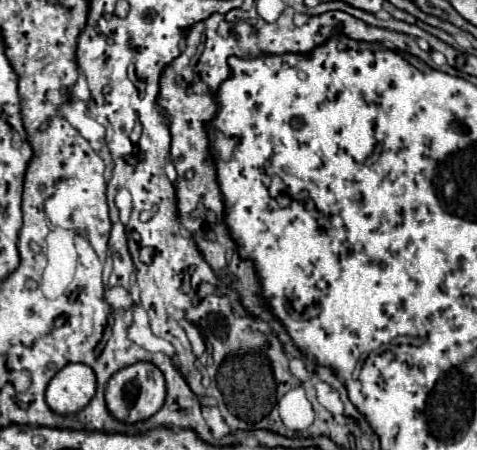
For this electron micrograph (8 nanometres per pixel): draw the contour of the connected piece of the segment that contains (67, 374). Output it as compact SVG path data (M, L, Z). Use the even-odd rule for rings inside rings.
M81 363L65 365L47 385L45 401L57 415L79 413L95 395L95 373Z

